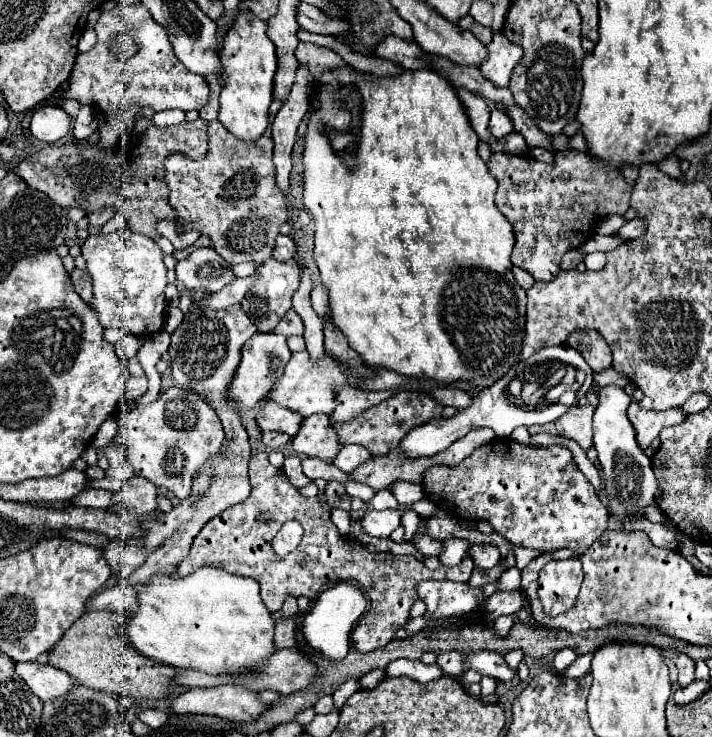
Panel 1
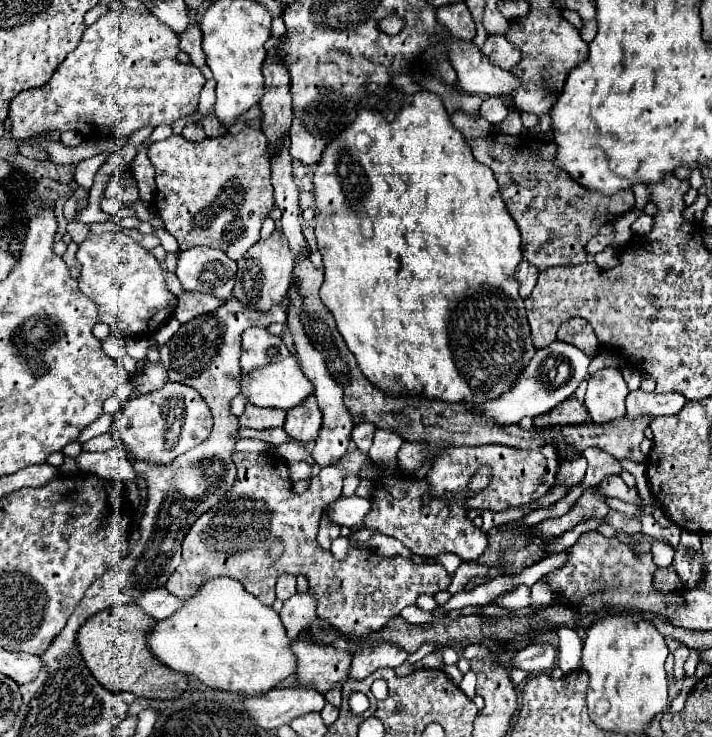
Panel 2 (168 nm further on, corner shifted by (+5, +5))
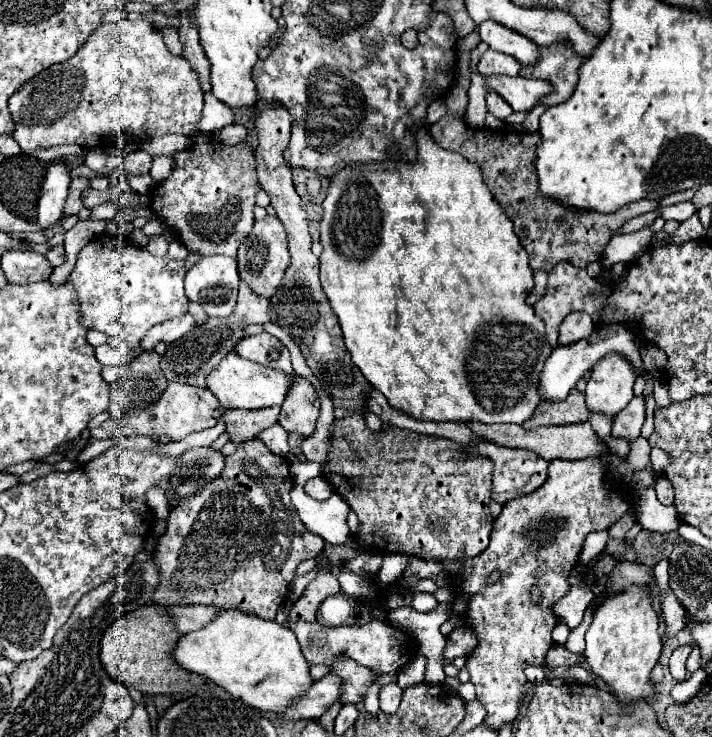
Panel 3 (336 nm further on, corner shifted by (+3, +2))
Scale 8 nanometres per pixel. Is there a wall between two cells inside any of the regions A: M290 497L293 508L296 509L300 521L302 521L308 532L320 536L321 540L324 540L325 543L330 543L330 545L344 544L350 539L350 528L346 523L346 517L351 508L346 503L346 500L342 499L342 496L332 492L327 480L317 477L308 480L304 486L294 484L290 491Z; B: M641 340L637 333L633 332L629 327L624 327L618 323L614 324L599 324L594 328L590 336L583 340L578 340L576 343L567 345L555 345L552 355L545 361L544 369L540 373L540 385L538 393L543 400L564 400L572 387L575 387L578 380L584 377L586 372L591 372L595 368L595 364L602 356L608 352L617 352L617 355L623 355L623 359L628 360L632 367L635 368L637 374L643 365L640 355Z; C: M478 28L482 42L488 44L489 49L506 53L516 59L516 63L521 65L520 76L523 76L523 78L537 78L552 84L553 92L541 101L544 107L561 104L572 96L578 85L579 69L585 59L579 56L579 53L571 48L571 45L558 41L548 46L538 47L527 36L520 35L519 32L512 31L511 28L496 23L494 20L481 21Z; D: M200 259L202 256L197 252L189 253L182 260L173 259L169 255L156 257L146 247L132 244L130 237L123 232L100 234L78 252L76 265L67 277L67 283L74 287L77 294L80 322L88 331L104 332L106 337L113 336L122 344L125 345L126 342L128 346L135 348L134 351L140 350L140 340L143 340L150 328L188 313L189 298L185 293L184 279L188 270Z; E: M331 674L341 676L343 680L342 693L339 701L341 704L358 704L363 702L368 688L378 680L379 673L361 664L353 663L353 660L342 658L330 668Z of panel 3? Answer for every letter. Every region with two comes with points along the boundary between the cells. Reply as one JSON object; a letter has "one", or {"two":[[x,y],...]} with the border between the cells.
{"A":{"two":[[303,486],[303,489],[309,495],[318,500],[325,499],[332,492]]},"B":"one","C":{"two":[[539,47],[539,59],[533,65],[521,67]]},"D":"one","E":"one"}

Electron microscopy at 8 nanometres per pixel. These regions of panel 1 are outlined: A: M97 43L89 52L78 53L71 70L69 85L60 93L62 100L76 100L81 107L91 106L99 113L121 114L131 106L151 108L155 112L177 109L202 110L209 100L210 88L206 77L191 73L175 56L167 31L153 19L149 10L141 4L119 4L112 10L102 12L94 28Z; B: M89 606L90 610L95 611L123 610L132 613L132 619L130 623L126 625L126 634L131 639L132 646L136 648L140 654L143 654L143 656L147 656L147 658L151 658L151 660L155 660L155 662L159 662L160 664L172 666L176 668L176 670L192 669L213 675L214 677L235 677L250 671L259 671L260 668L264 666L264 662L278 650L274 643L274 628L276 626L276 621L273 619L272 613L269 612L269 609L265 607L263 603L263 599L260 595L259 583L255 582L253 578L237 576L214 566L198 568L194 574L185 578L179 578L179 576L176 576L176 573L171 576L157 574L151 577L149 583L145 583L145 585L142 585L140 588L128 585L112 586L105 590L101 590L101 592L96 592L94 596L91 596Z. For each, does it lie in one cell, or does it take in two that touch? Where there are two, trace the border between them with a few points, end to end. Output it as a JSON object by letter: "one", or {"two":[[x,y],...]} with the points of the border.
{"A":"one","B":{"two":[[139,588],[137,593],[138,609],[132,613]]}}

